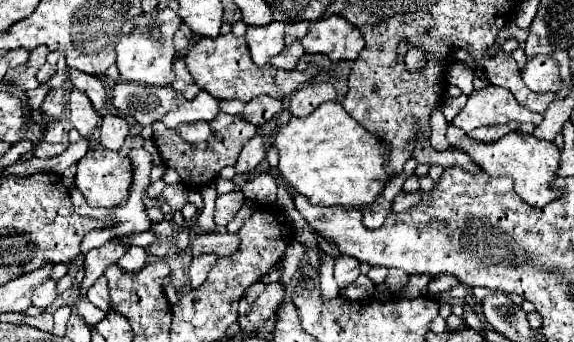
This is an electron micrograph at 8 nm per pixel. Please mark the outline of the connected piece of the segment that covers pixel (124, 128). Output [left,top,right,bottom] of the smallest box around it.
[100,115,130,151]

